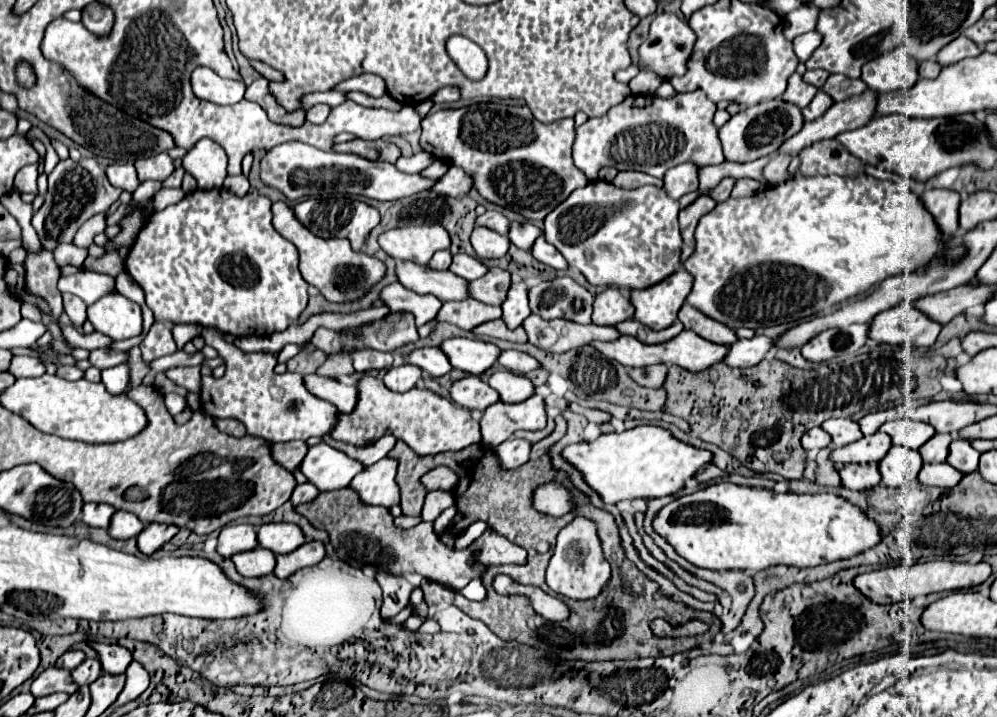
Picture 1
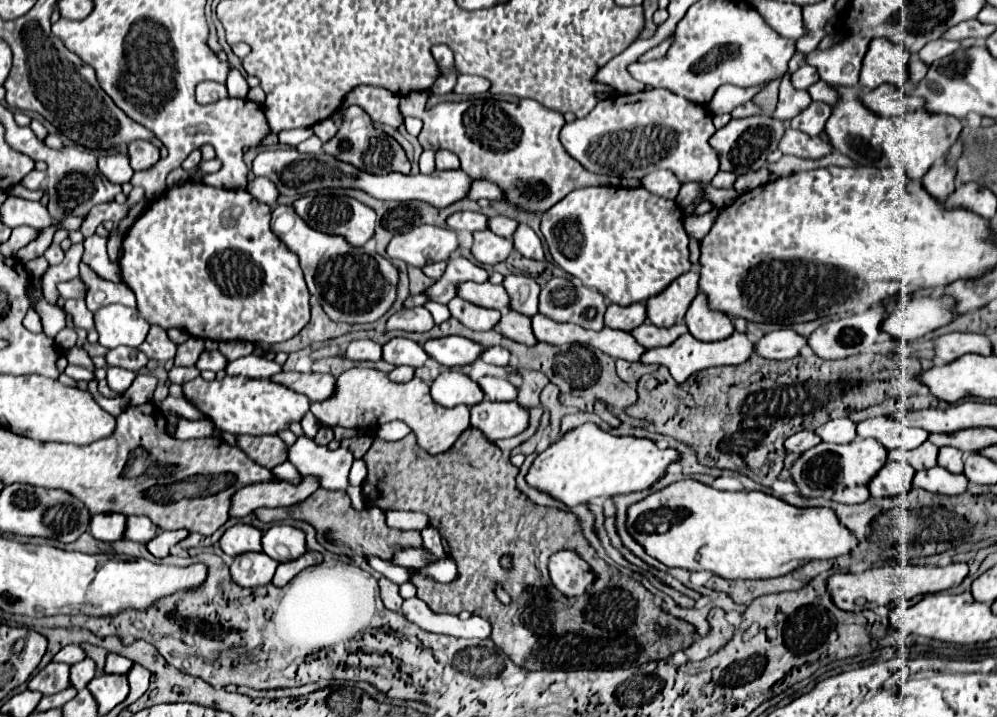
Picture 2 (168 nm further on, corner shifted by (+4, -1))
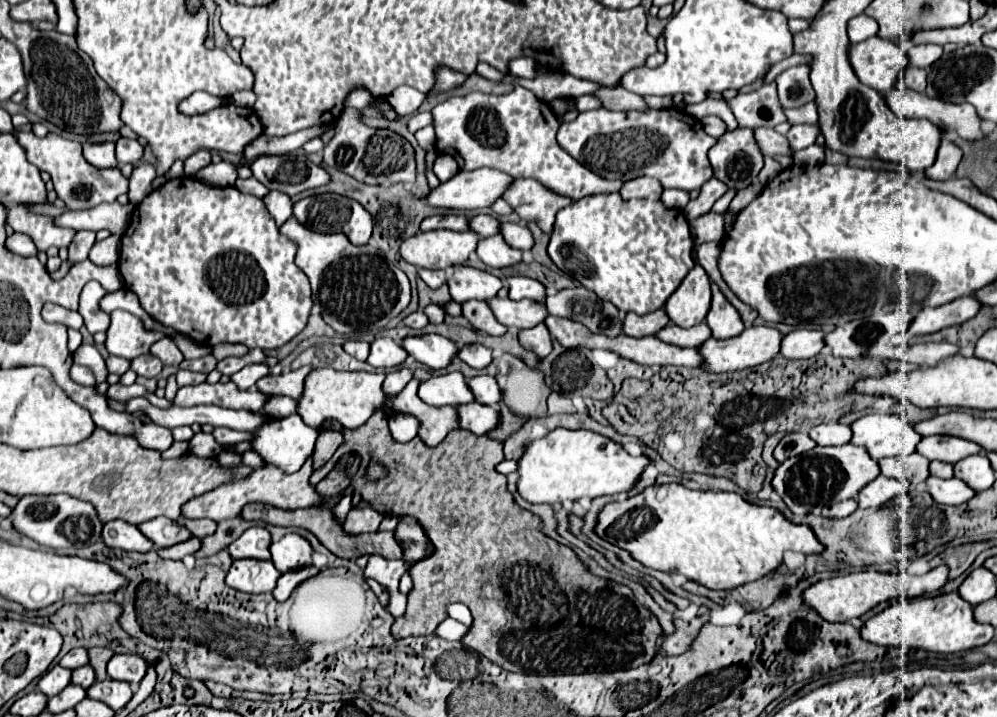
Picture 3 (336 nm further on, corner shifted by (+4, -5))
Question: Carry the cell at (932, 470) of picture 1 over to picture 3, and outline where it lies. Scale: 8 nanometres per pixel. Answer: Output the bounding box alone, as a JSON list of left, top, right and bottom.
[927,477,975,505]

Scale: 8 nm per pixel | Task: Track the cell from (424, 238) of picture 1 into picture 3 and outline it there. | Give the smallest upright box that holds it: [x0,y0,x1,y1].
[399,231,477,269]

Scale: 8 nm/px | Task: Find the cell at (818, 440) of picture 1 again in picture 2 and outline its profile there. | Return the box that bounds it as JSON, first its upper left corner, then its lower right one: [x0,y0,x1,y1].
[785,431,821,453]

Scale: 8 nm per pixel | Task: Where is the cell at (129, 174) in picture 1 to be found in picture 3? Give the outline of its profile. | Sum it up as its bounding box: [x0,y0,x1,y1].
[83,143,119,169]

